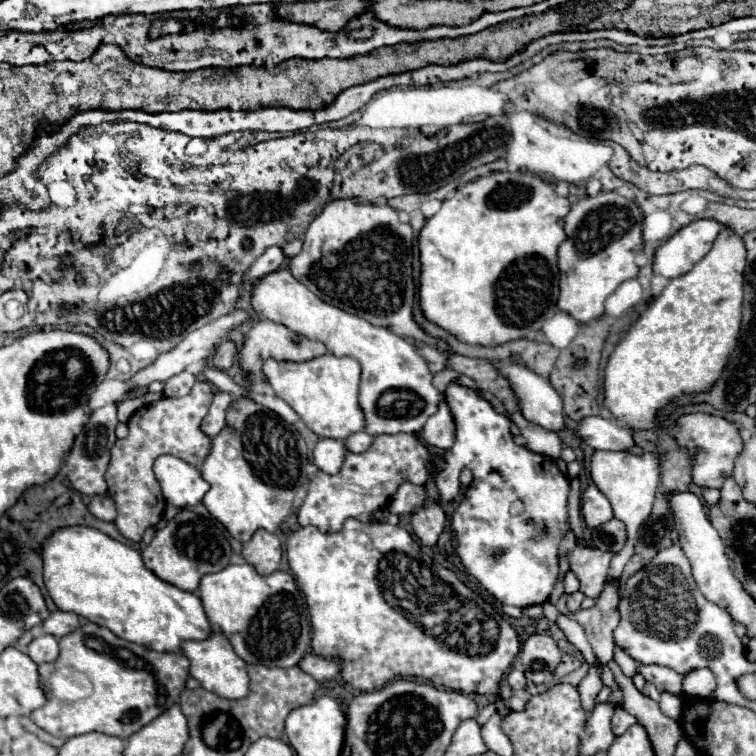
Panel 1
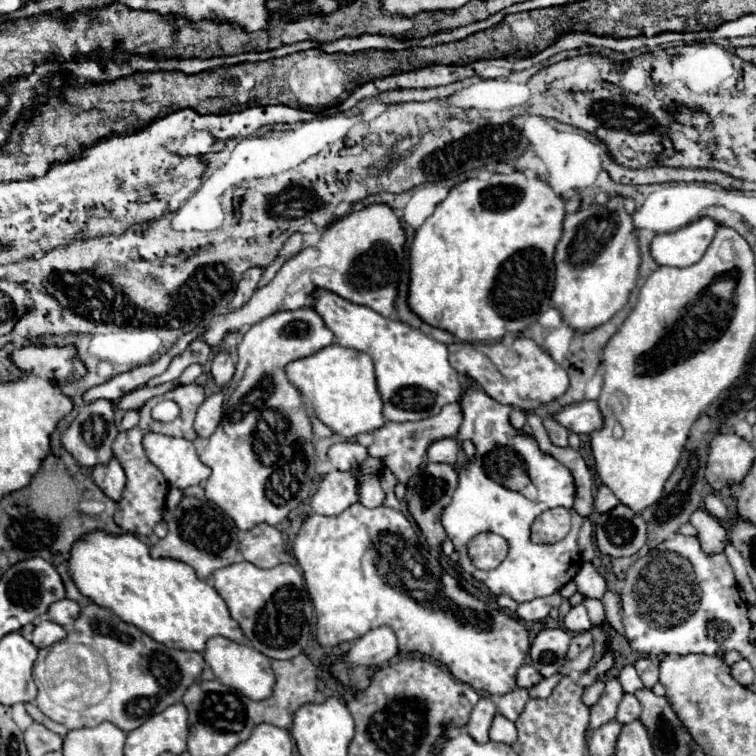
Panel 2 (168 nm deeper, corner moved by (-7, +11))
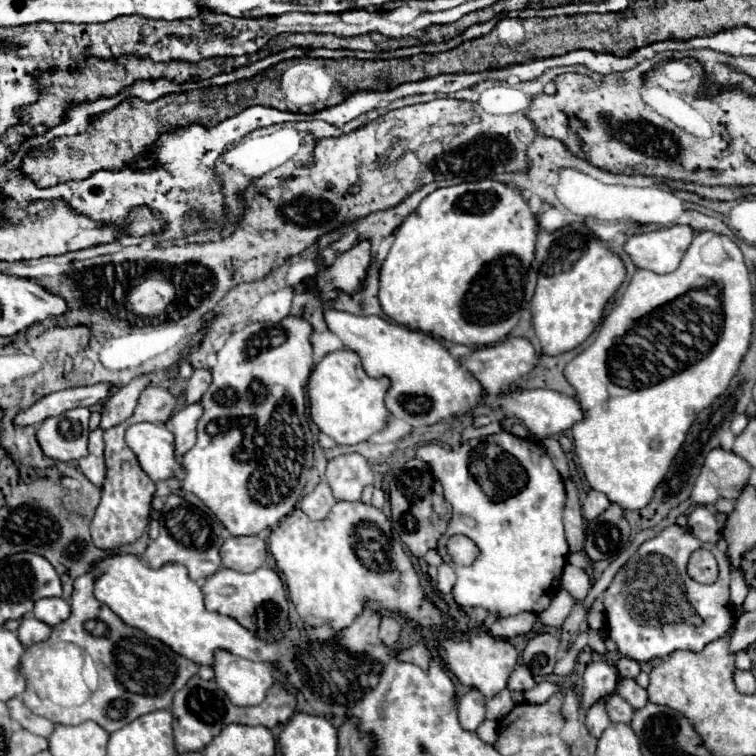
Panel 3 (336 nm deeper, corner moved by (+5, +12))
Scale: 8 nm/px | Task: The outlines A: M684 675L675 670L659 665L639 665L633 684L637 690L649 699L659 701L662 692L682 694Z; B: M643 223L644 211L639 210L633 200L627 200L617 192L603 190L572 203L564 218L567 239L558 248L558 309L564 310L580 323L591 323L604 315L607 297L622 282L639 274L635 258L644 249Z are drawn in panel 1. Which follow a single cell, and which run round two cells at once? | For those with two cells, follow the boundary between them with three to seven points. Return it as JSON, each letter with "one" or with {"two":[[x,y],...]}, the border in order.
{"A":{"two":[[637,673],[640,673],[647,679],[660,693]]},"B":"one"}

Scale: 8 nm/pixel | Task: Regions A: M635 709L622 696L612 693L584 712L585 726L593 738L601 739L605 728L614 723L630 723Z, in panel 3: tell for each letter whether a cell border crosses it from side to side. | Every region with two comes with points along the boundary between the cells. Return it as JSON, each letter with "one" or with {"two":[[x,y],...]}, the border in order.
{"A":{"two":[[608,697],[604,702],[604,709],[611,721]]}}

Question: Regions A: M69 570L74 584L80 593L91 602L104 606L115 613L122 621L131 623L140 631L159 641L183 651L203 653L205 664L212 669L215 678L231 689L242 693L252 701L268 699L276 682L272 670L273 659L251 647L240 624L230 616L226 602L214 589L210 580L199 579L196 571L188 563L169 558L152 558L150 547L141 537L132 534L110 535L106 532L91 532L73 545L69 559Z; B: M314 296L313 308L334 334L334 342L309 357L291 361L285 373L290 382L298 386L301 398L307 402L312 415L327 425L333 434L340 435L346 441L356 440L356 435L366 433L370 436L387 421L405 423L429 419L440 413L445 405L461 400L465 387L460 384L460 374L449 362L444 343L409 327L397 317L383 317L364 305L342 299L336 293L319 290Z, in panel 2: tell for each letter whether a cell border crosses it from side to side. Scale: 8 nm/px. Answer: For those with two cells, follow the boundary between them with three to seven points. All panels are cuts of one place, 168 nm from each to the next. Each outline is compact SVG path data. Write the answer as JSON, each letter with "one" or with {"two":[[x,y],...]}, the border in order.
{"A":{"two":[[248,644],[236,643],[233,640],[218,635],[212,637],[207,642],[203,652]]},"B":{"two":[[334,342],[361,350],[369,356],[381,397],[382,413],[387,420]]}}

